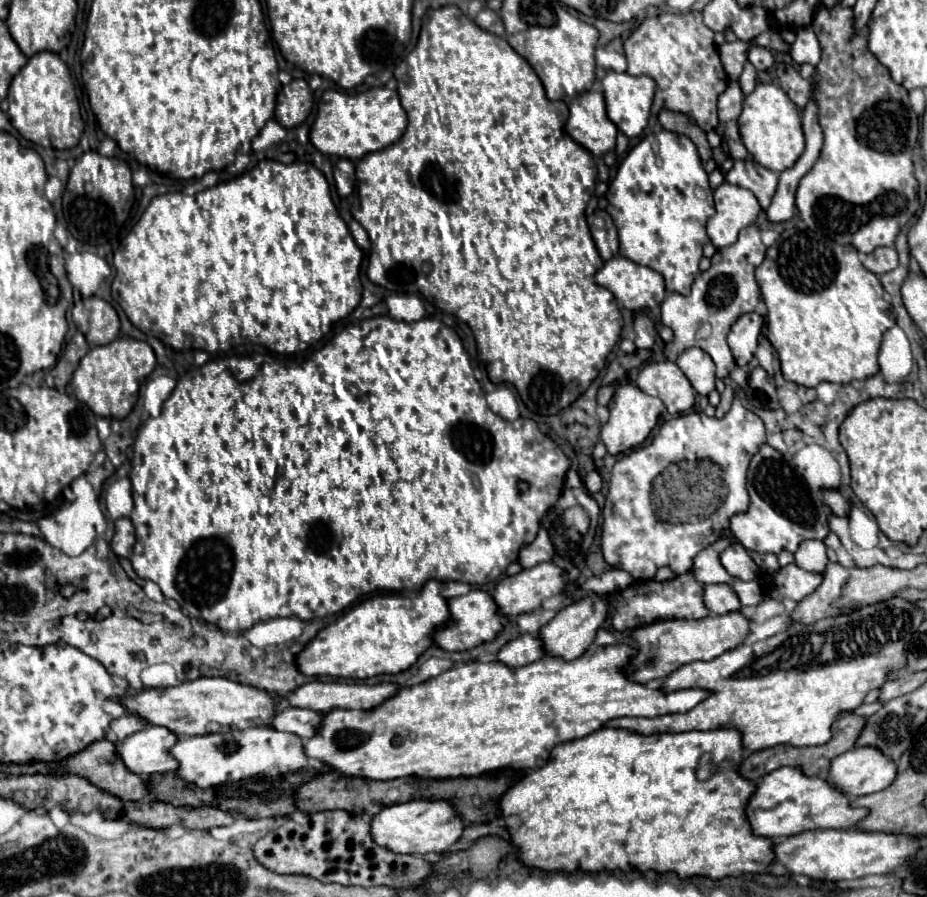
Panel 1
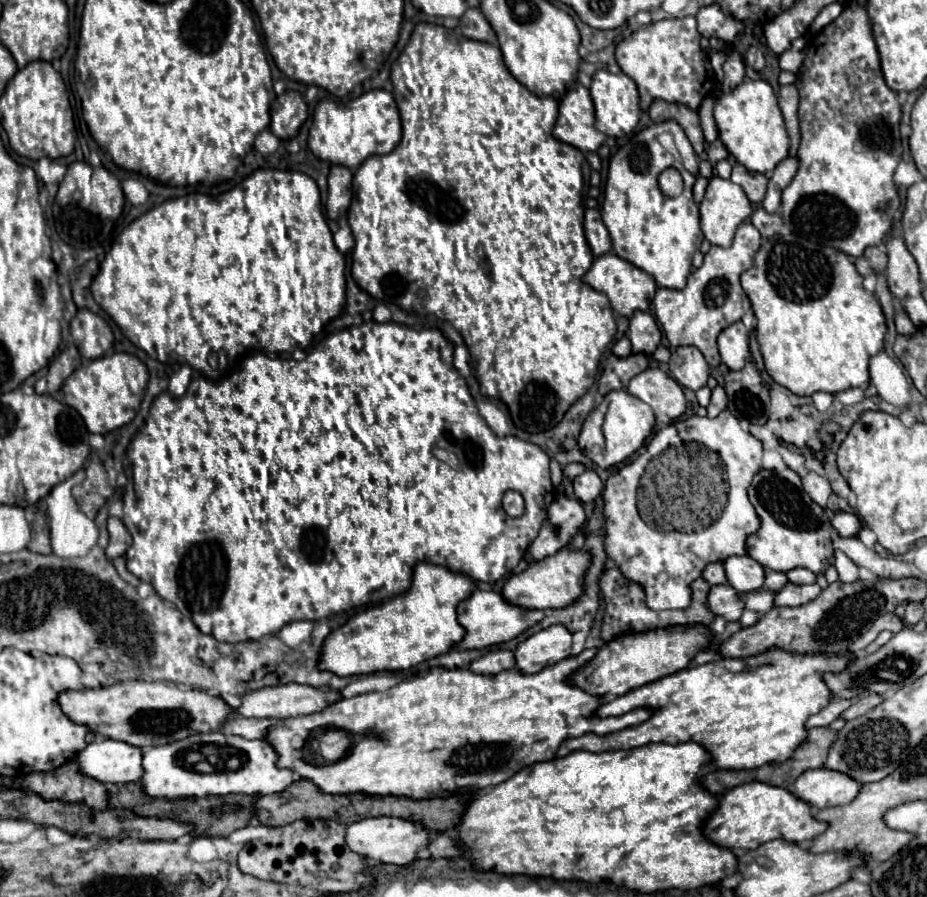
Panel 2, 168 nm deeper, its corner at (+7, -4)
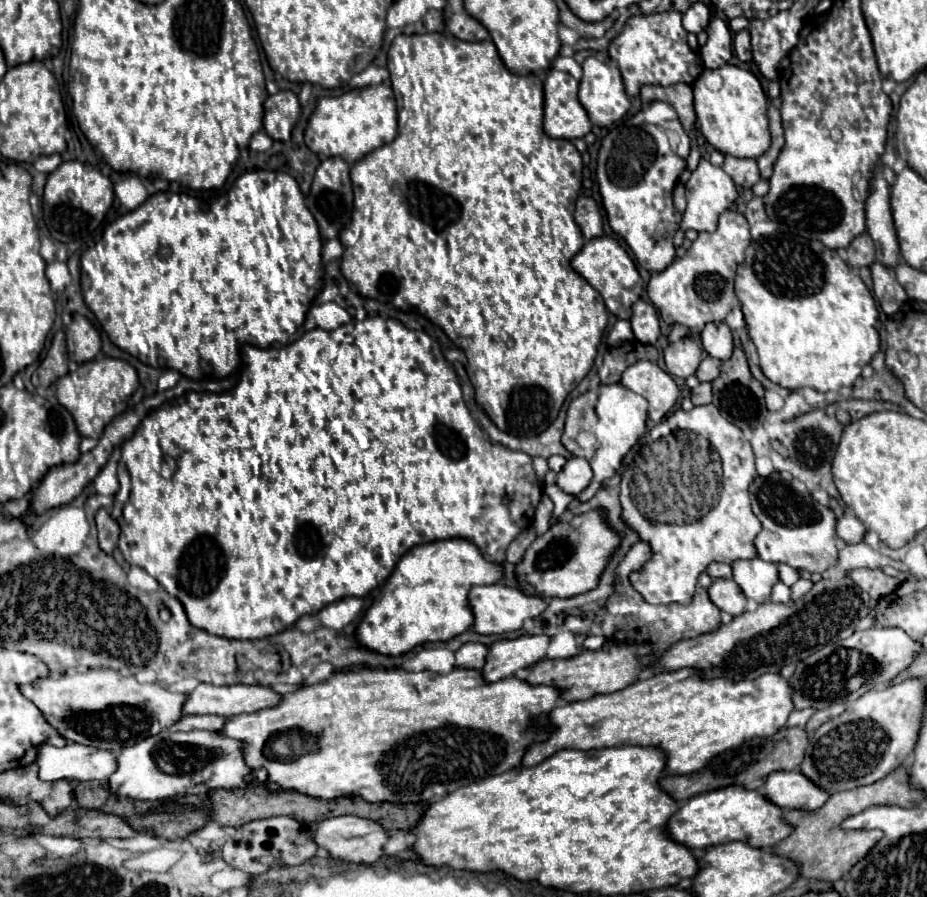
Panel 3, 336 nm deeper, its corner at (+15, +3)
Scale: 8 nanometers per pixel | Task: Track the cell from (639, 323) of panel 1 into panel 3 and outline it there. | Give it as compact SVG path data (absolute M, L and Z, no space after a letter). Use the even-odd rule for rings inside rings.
M635 302L633 304L633 316L631 316L631 328L635 338L641 344L655 344L659 338L659 318L657 310L649 302Z

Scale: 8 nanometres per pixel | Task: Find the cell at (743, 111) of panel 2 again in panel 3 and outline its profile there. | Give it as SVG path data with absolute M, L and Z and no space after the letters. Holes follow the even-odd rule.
M733 64L717 70L705 68L697 78L697 84L693 84L693 94L699 128L715 150L735 158L759 158L769 150L771 134L767 118L767 96L755 74Z

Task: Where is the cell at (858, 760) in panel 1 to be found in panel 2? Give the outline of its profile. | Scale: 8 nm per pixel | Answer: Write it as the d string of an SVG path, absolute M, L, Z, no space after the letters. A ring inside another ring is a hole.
M821 767L801 773L793 783L791 793L797 795L797 799L809 803L811 807L825 809L851 803L857 797L859 789L861 783L857 783L855 779Z

